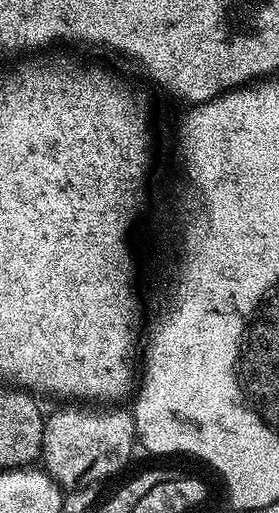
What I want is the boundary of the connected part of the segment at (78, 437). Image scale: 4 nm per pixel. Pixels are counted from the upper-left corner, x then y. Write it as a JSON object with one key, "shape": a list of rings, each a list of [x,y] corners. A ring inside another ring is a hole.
{"shape":[[[64,406],[61,412],[49,415],[42,434],[43,471],[52,477],[61,489],[71,490],[99,485],[107,476],[120,472],[132,456],[132,444],[137,443],[136,421],[128,412],[82,412],[78,406]]]}

